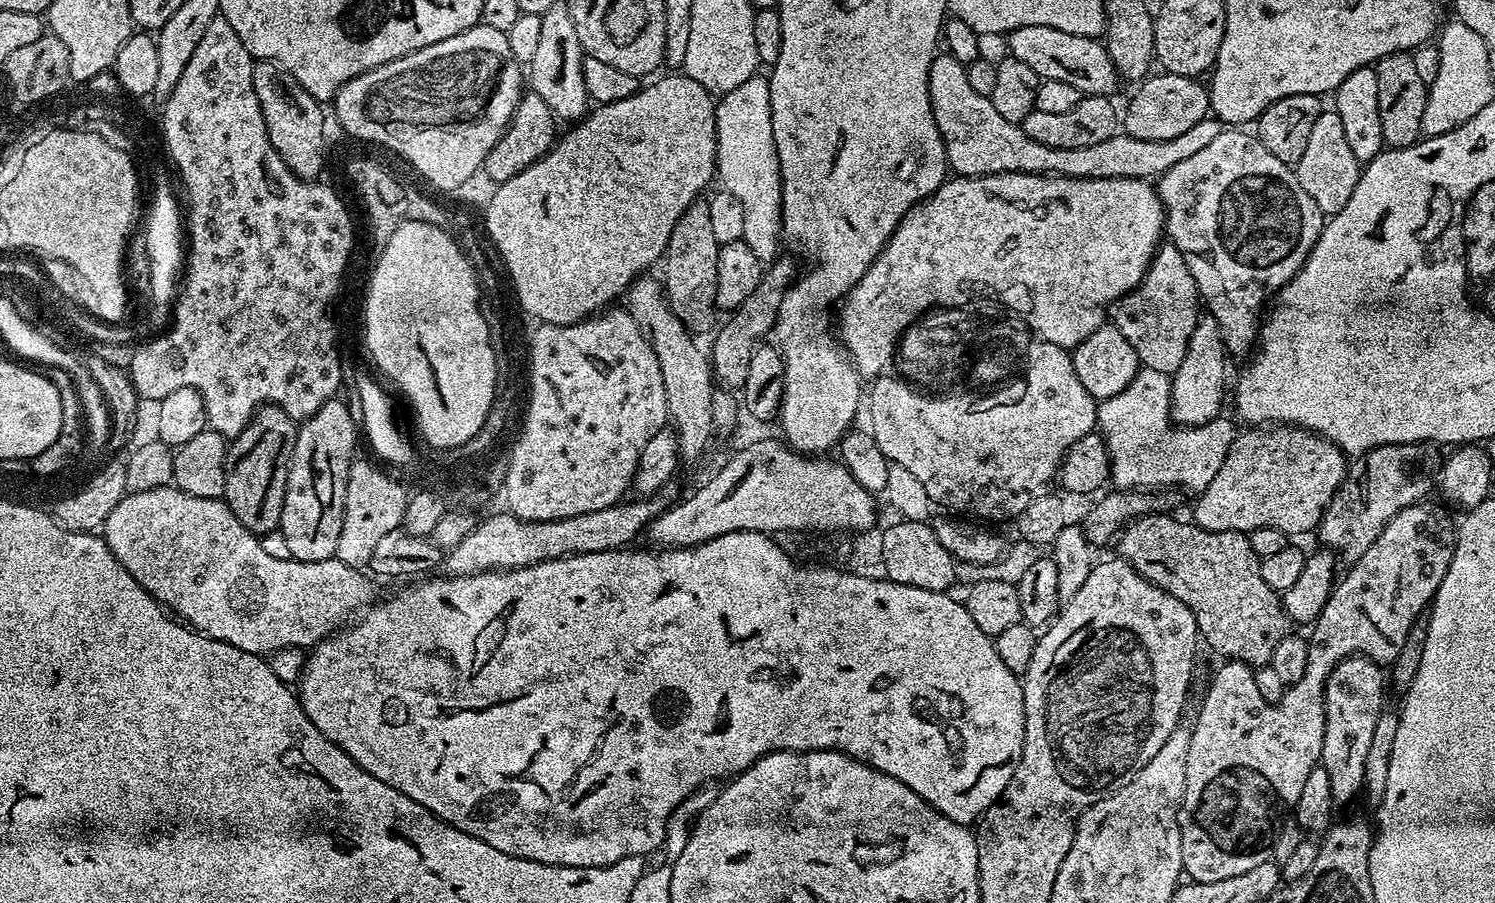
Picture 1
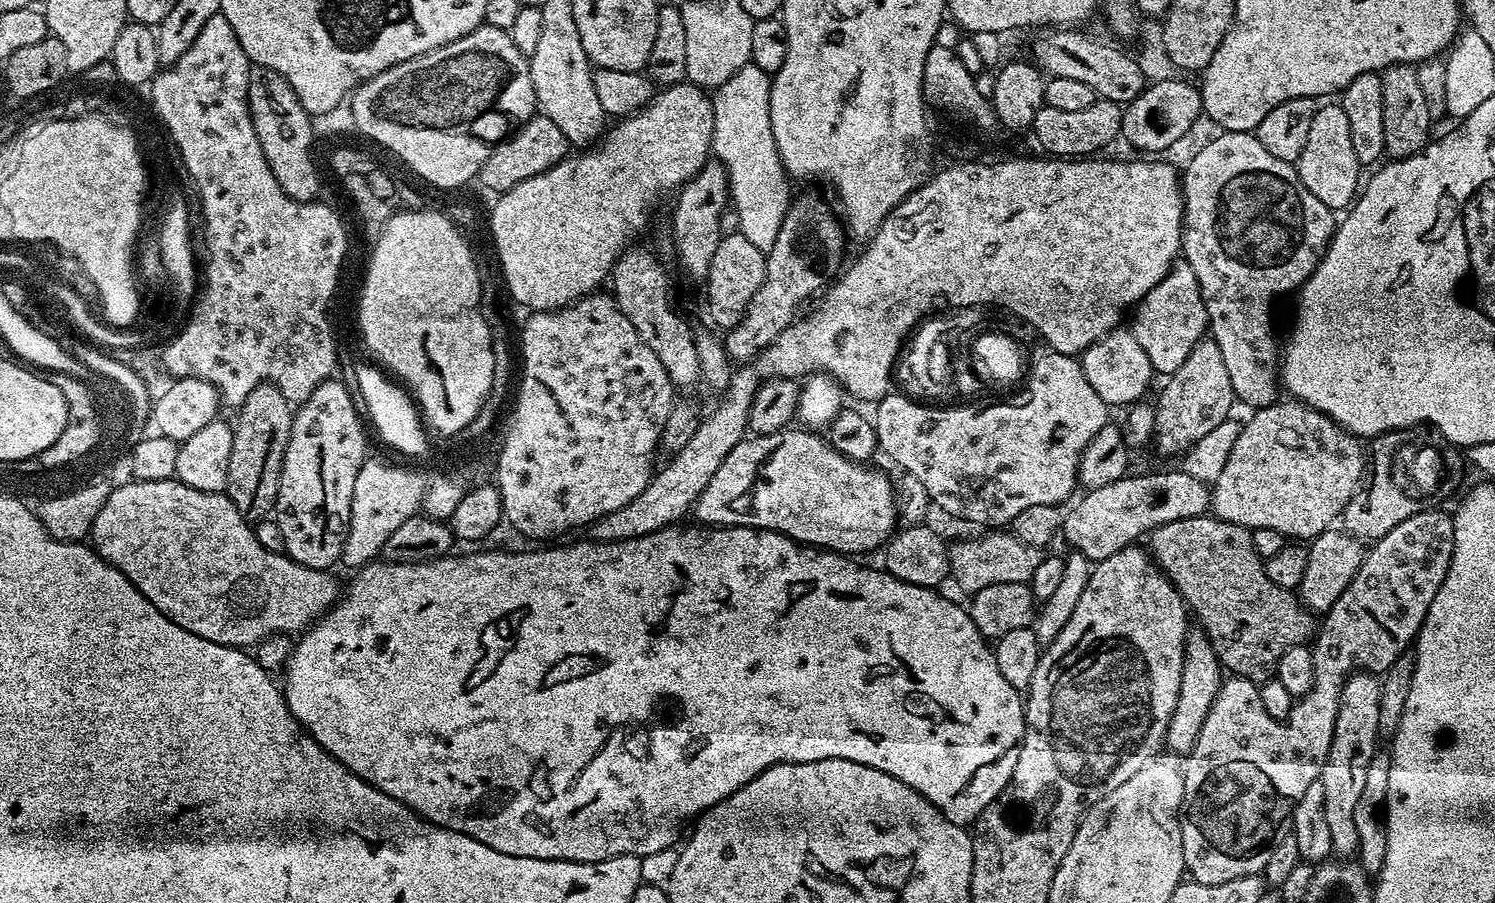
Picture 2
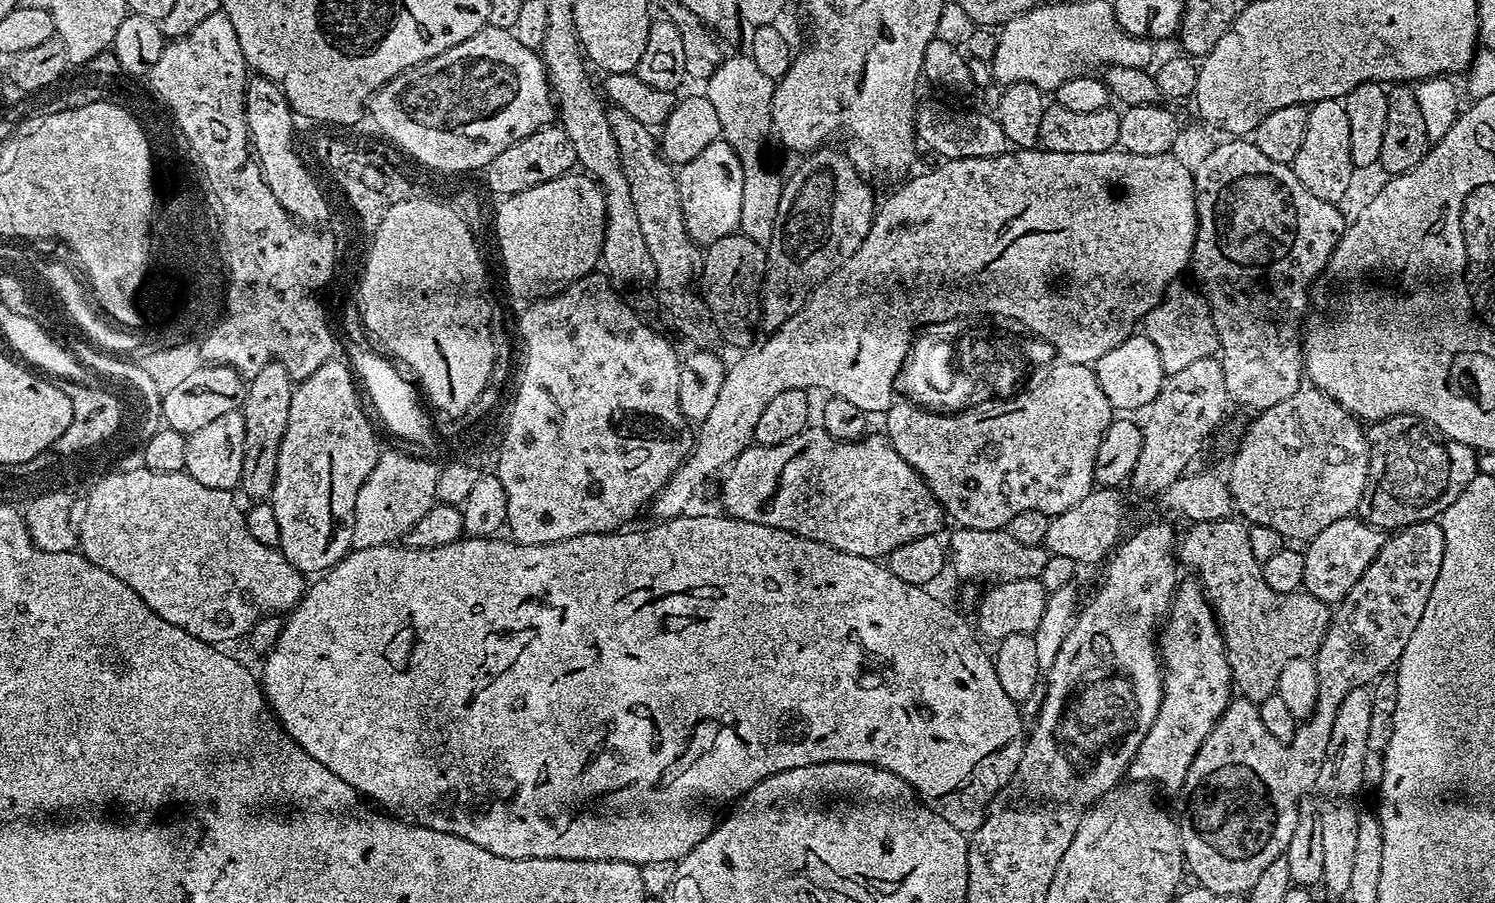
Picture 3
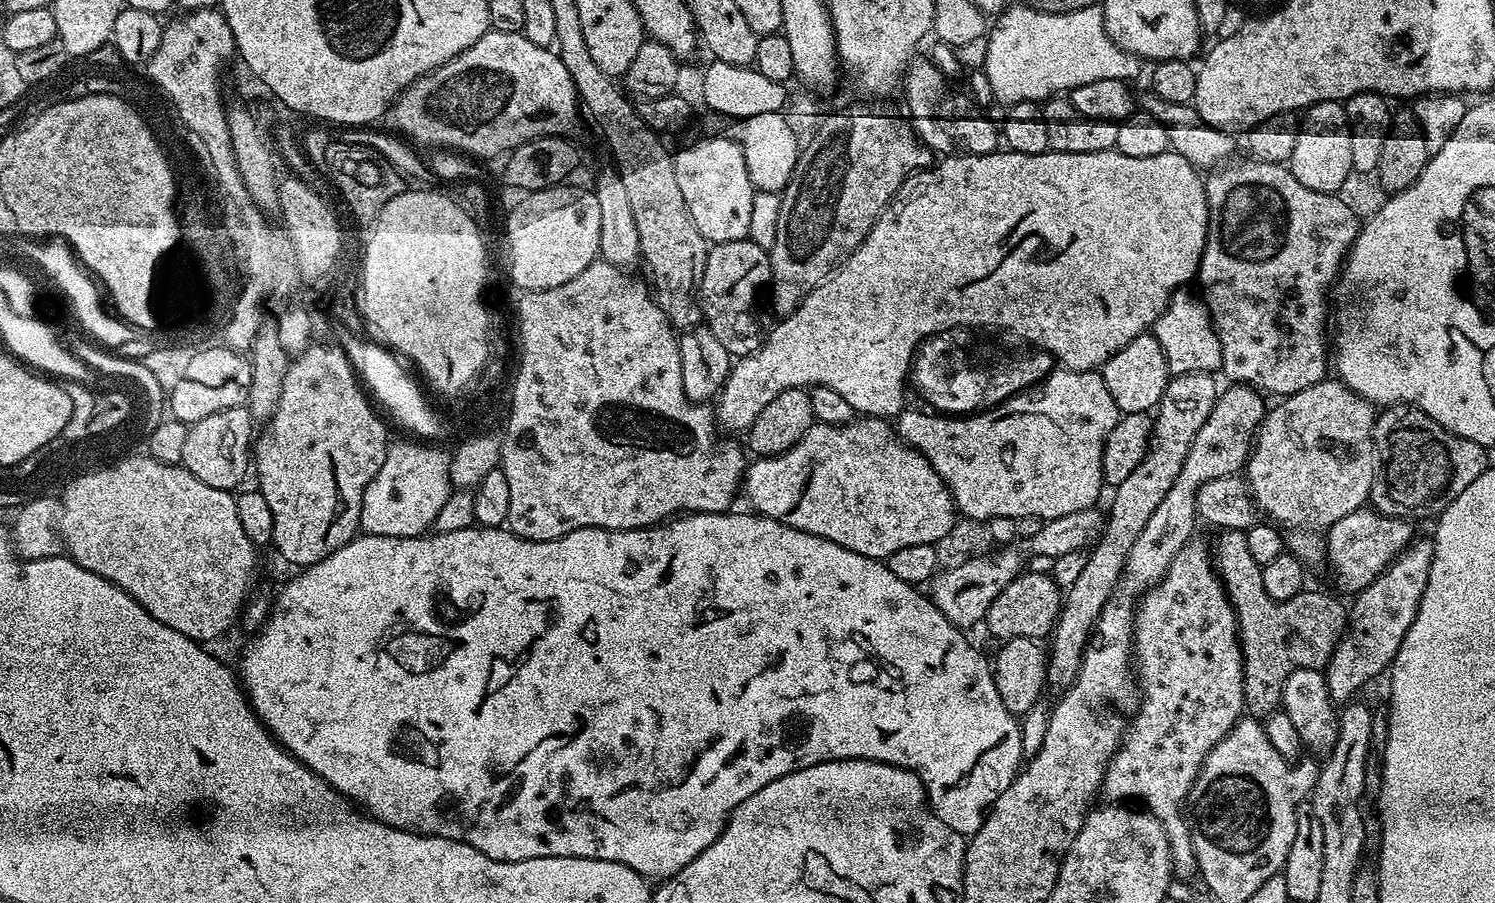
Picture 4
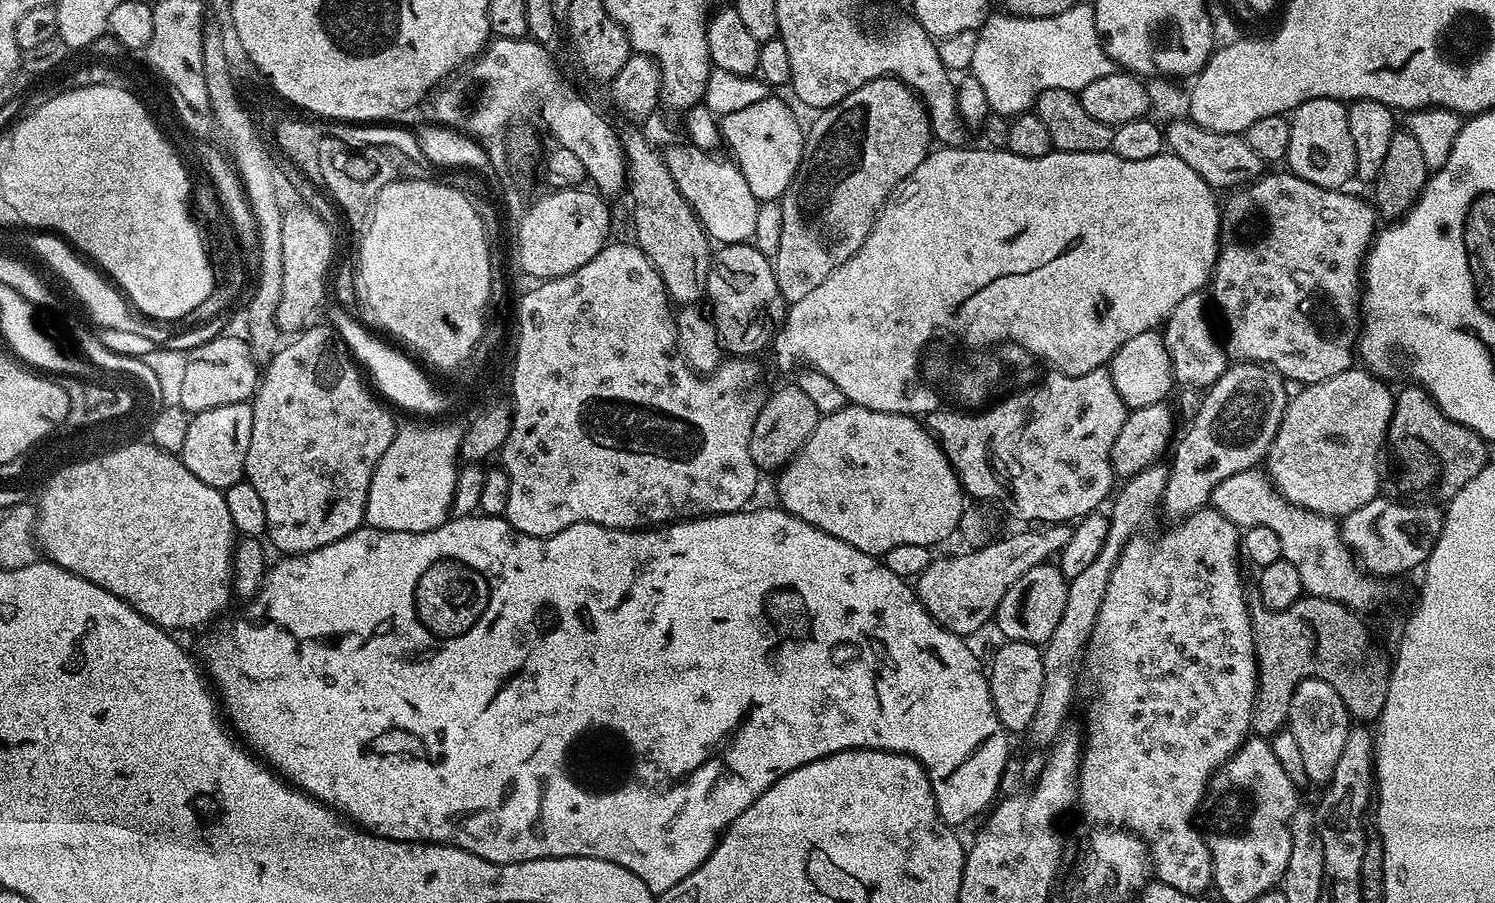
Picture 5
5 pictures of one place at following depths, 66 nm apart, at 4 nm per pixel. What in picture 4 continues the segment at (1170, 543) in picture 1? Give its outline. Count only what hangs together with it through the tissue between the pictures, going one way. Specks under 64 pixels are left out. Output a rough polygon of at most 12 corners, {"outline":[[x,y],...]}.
{"outline":[[1246,531],[1214,563],[1244,659],[1244,707],[1267,718],[1299,668],[1327,669],[1350,612],[1324,592],[1275,600]]}

